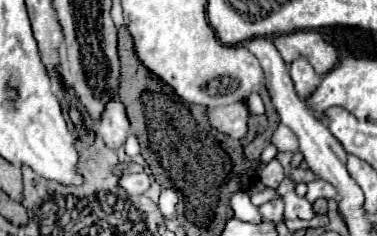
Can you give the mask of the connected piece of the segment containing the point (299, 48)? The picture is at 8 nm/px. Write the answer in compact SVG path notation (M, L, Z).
M294 31L286 35L272 37L272 43L280 49L280 55L286 63L304 55L318 75L326 75L338 63L338 51L334 45L326 43L320 31Z

